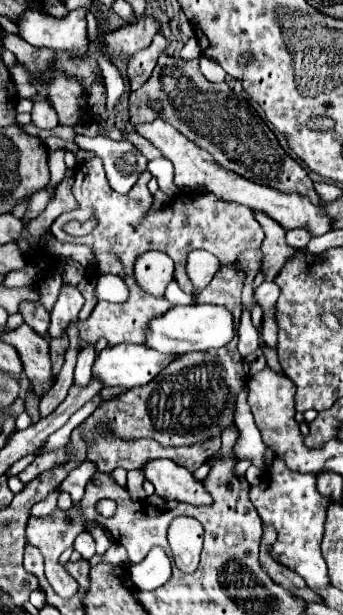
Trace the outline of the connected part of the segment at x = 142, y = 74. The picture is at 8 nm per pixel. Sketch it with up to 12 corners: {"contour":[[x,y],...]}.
{"contour":[[164,35],[128,59],[130,91],[152,75],[158,55],[168,47]]}

